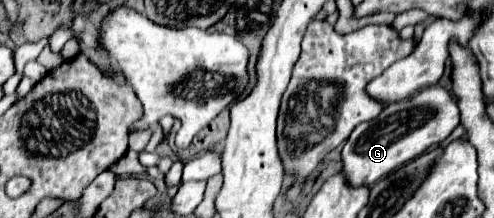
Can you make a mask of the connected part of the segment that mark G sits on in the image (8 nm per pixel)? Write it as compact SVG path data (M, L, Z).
M426 87L414 97L388 105L382 113L366 123L360 123L342 149L342 175L350 187L370 187L394 169L420 157L432 145L442 143L460 125L460 111L450 93L440 87Z

